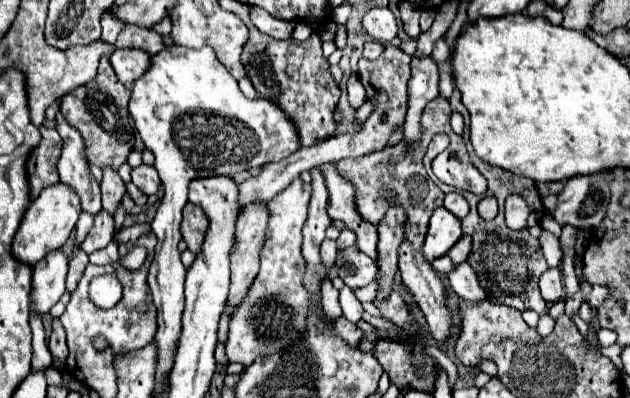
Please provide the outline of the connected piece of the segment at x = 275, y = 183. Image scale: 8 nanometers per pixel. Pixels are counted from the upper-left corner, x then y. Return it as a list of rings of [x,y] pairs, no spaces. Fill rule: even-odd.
[[[387,45],[385,51],[381,53],[381,57],[375,59],[375,61],[369,61],[369,59],[361,57],[359,63],[357,63],[357,75],[359,75],[359,81],[365,85],[367,99],[375,103],[375,109],[371,111],[371,115],[365,121],[363,129],[353,133],[353,135],[345,133],[345,135],[335,135],[331,139],[317,141],[311,147],[299,147],[295,153],[291,153],[283,161],[265,165],[259,177],[251,177],[245,183],[241,183],[241,209],[247,203],[253,203],[253,201],[265,201],[265,203],[271,201],[295,177],[299,177],[301,171],[307,171],[311,167],[325,165],[325,163],[335,163],[335,161],[345,159],[345,157],[363,157],[363,155],[369,155],[369,153],[385,149],[385,145],[391,139],[391,135],[397,129],[403,129],[403,125],[405,125],[407,81],[409,81],[409,73],[411,73],[409,63],[411,63],[411,55],[401,51],[397,45]]]

